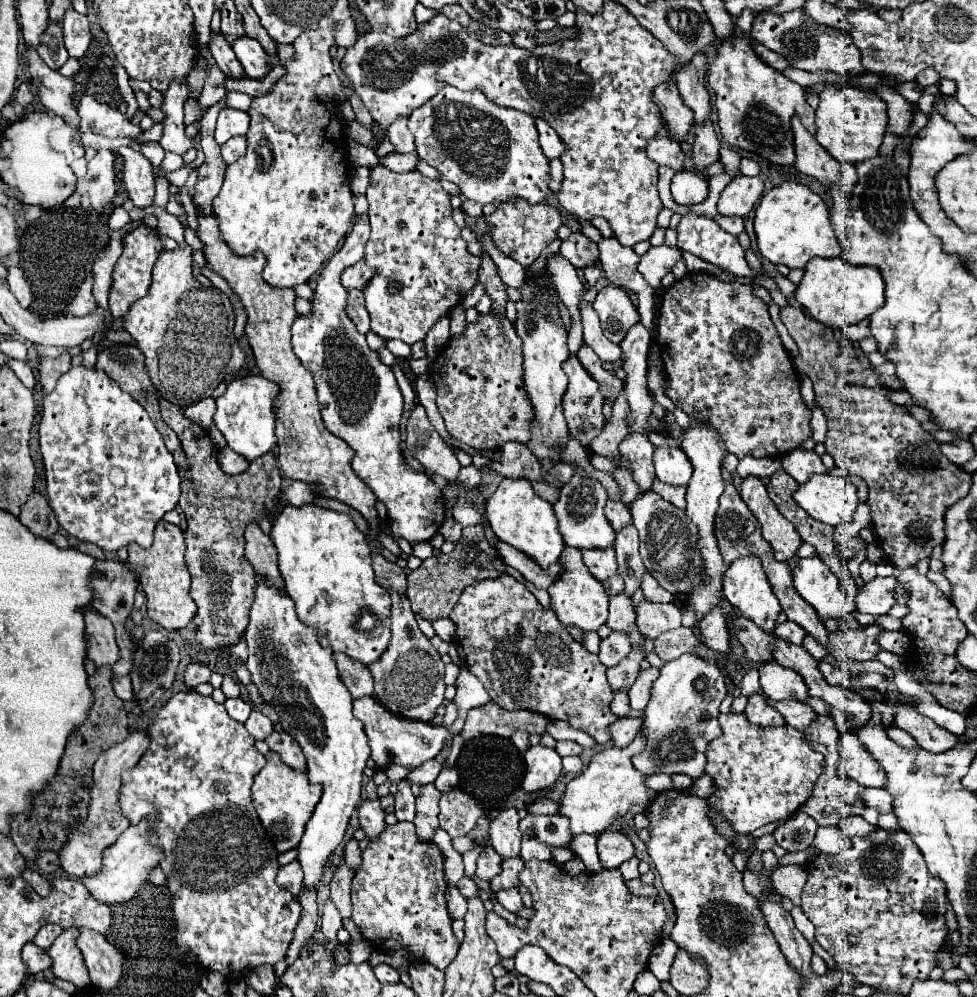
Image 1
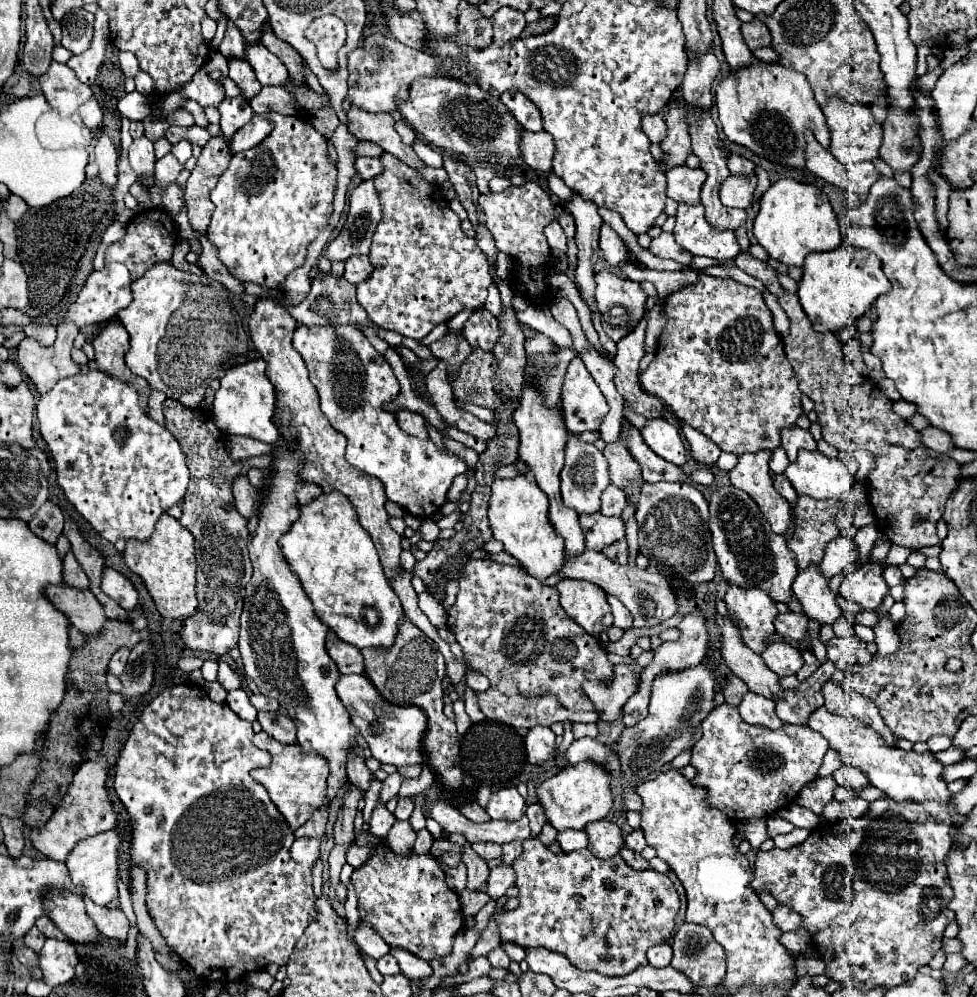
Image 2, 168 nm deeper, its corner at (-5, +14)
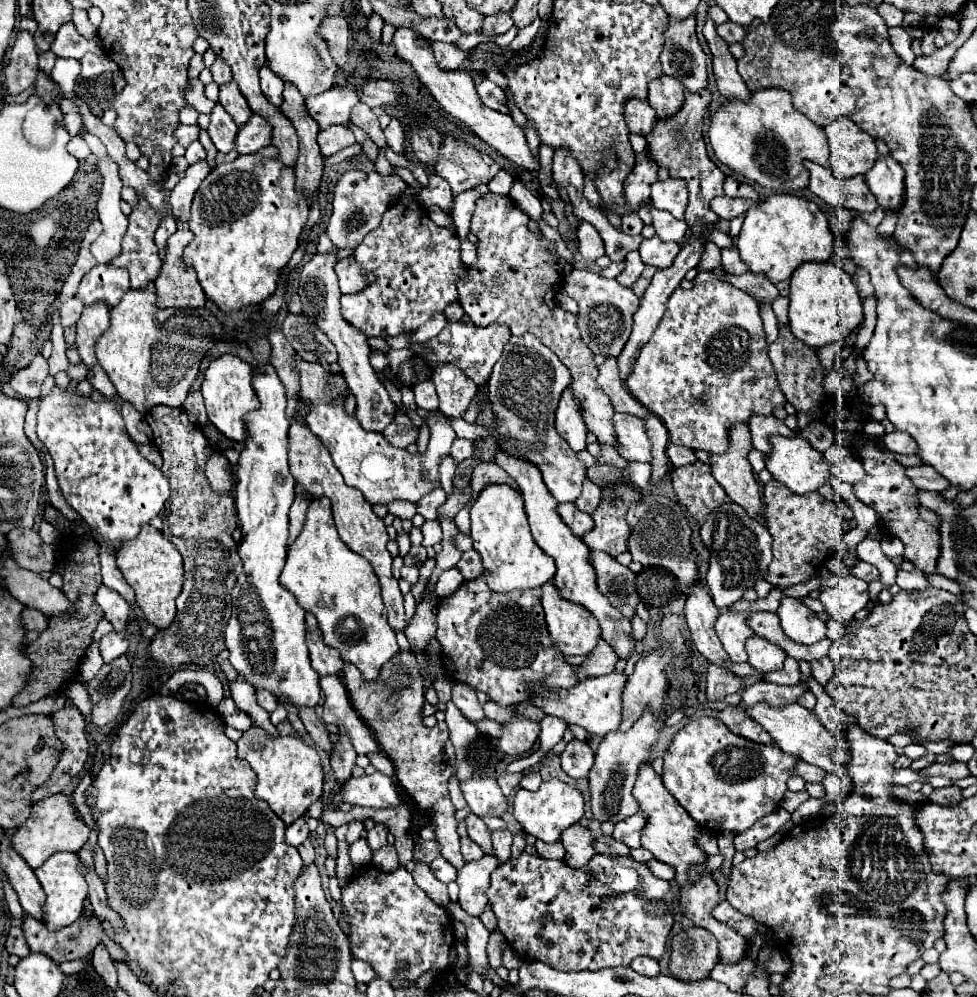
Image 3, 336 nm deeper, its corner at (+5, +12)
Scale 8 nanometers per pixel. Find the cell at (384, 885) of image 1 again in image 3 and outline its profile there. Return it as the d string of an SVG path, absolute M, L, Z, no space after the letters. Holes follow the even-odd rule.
M366 865L356 871L346 887L342 887L342 903L350 915L352 925L352 953L356 959L362 959L372 965L378 977L392 979L410 979L416 981L424 971L436 969L444 973L448 969L448 953L454 945L454 925L446 909L438 907L412 879L406 867L398 867L392 873L376 869L376 865Z

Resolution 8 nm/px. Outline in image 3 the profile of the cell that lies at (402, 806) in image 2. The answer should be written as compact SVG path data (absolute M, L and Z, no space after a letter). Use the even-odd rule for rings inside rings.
M378 823L374 829L368 831L366 839L368 839L368 845L372 847L372 851L380 849L386 843L386 835L388 835L388 827L384 823Z

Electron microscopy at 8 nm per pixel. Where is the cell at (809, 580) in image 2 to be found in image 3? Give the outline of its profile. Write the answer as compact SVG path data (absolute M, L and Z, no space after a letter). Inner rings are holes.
M782 597L778 617L784 633L798 643L812 645L826 637L826 623L812 609L808 609L802 599Z

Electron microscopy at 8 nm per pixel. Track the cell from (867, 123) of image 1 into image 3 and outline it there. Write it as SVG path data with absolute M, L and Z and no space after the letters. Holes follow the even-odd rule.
M848 117L832 121L824 131L830 147L829 163L836 177L848 179L862 175L878 159L874 139L856 127L856 123Z

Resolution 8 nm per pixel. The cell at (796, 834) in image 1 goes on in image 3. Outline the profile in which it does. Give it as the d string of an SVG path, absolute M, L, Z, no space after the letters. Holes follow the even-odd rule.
M778 809L778 811L770 813L770 815L766 815L764 819L758 819L748 831L736 835L736 839L734 839L736 851L756 847L760 841L776 835L780 831L780 827L784 827L786 821L790 821L790 813L784 811L784 809Z

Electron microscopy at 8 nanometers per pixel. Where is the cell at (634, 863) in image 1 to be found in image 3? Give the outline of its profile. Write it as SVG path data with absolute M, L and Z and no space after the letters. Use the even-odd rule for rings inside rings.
M636 813L636 815L632 815L632 817L628 817L628 819L620 821L620 823L616 823L612 837L616 841L626 843L630 849L636 849L636 847L640 847L640 833L642 833L644 823L646 823L646 815Z

